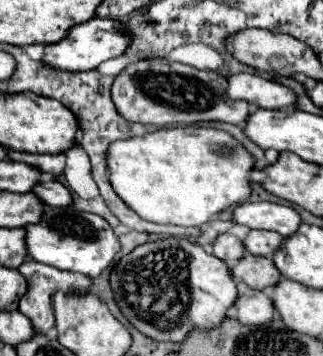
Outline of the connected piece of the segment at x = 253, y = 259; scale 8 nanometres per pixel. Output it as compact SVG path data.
M253 254L243 256L243 260L231 272L235 278L243 278L245 284L255 290L275 286L281 278L281 272L275 268L273 260L263 256L253 256Z

